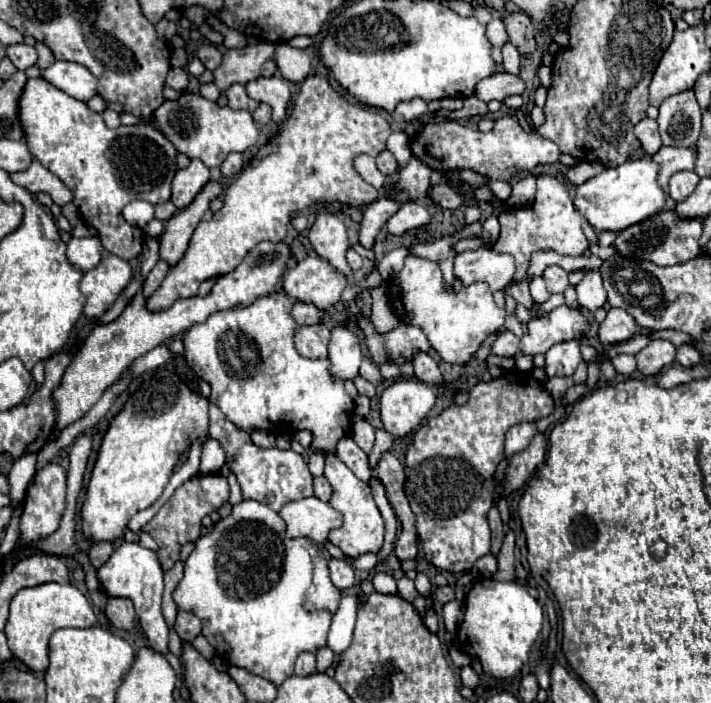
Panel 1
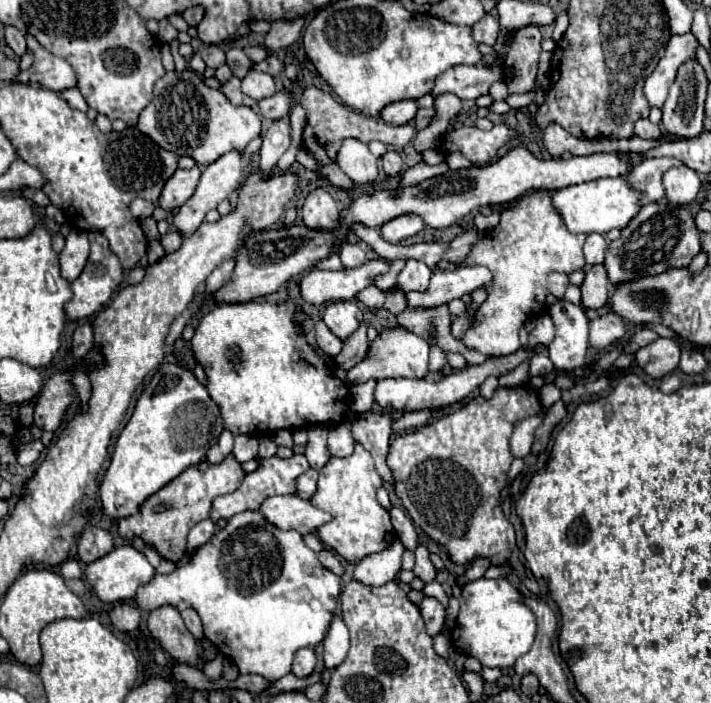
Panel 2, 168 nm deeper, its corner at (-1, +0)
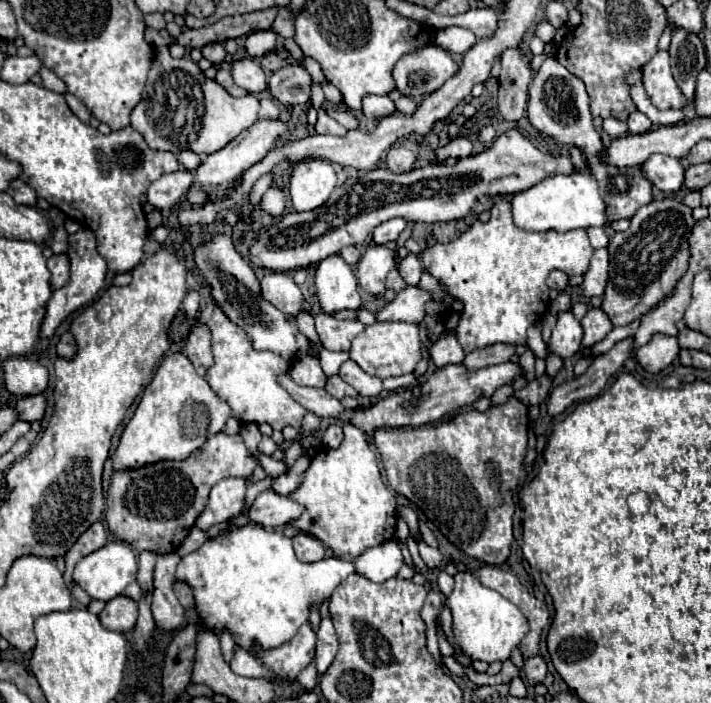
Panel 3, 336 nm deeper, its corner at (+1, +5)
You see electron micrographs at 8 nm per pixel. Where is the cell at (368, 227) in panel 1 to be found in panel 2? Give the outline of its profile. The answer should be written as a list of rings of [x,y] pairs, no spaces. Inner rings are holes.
[[[421,161],[421,163],[417,163],[417,165],[413,165],[413,167],[409,167],[407,171],[401,173],[397,189],[415,187],[415,185],[419,185],[419,183],[423,183],[423,181],[435,177],[435,175],[443,175],[443,171],[449,171],[447,163],[443,163],[443,165],[435,165],[435,167],[429,167],[429,165],[425,165],[425,163]]]

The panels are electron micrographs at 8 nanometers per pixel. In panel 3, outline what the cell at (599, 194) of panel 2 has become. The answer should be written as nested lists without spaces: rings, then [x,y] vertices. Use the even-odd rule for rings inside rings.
[[[589,172],[581,174],[555,174],[539,184],[517,192],[509,198],[513,224],[527,232],[569,232],[575,228],[591,228],[591,226],[605,226],[605,202],[601,192],[597,190],[597,182]]]

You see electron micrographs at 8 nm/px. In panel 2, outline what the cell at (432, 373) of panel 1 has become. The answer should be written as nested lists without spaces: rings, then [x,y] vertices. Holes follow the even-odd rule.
[[[393,327],[393,329],[385,329],[375,345],[367,351],[365,361],[361,361],[359,365],[355,365],[349,371],[349,385],[357,385],[357,383],[365,383],[367,379],[375,377],[375,379],[387,379],[387,377],[425,377],[429,371],[429,343],[423,337],[417,337],[409,331],[405,331],[403,327]]]

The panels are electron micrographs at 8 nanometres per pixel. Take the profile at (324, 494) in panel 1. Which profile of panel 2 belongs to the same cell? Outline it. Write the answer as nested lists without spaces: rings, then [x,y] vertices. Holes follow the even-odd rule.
[[[309,469],[305,471],[301,477],[299,477],[299,483],[297,483],[297,495],[301,499],[311,499],[317,491],[317,477],[319,473],[315,469]]]

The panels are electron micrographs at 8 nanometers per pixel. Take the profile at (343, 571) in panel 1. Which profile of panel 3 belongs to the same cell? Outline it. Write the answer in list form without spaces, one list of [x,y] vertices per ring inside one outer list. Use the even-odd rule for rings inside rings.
[[[299,532],[293,538],[293,548],[295,548],[295,554],[301,562],[317,562],[325,556],[323,544],[317,538],[313,538],[309,534],[303,534],[303,532]]]

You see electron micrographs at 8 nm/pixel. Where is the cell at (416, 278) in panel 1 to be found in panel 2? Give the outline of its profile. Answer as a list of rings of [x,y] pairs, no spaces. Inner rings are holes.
[[[407,259],[407,265],[397,275],[397,285],[405,293],[427,291],[429,277],[431,277],[431,269],[425,263],[421,263],[417,259]]]

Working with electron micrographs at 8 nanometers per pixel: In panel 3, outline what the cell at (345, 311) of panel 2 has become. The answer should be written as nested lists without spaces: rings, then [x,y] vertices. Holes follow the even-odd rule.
[[[331,254],[317,264],[315,286],[321,308],[327,314],[361,308],[361,296],[353,268],[341,258],[341,254]]]

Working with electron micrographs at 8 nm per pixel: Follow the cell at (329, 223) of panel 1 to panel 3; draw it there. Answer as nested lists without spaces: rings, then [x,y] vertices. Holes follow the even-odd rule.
[[[311,158],[309,162],[297,162],[291,172],[289,194],[297,212],[315,210],[325,204],[337,182],[333,164],[329,160]]]

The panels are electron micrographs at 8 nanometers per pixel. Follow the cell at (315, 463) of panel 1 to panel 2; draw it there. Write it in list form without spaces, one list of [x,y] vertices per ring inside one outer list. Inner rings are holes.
[[[325,425],[309,429],[309,441],[305,447],[305,457],[315,471],[321,471],[327,465],[327,461],[331,459],[331,453],[327,447],[327,427]]]

